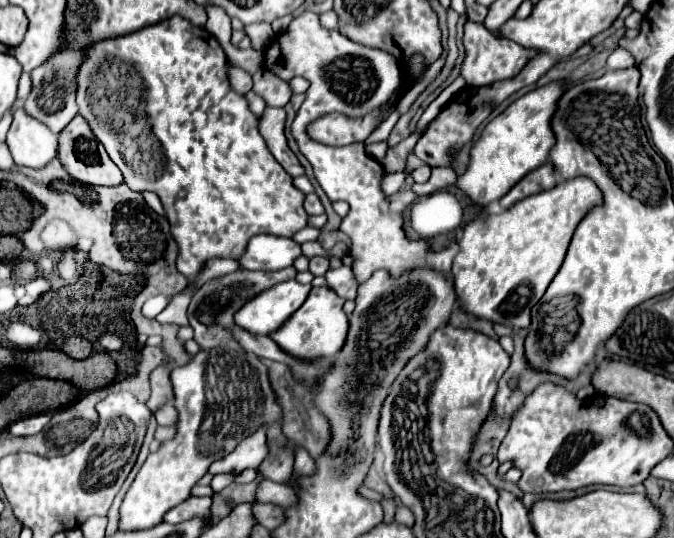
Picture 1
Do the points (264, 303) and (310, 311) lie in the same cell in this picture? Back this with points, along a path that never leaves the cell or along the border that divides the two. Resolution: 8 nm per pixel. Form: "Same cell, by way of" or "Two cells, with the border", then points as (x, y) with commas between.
Two cells, with the border (270, 337), (271, 334), (274, 334), (281, 326), (284, 326), (284, 323), (299, 310), (305, 303), (305, 300), (307, 300), (312, 288)

